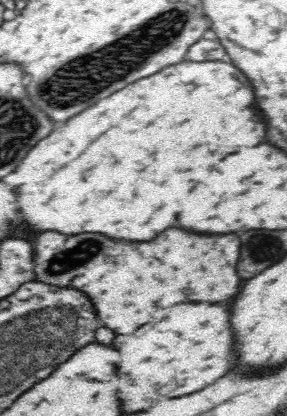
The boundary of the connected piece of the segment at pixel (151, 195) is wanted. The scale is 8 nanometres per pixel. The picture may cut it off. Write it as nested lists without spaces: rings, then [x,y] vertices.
[[[181,61],[137,79],[115,91],[39,141],[23,159],[17,173],[27,173],[19,205],[33,231],[57,229],[61,233],[101,231],[127,241],[147,241],[163,229],[177,225],[181,201],[197,183],[209,180],[213,167],[221,167],[233,153],[245,153],[267,137],[267,121],[255,105],[255,87],[247,75],[227,61]]]

